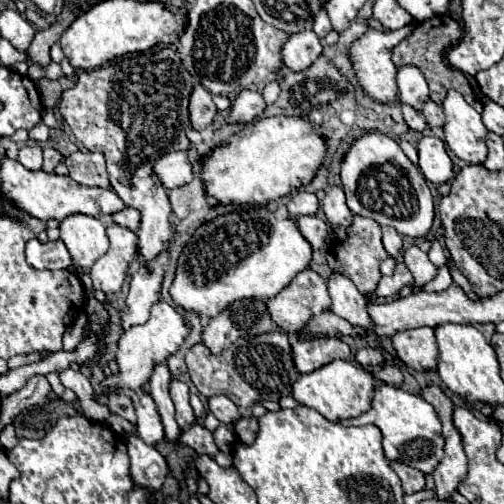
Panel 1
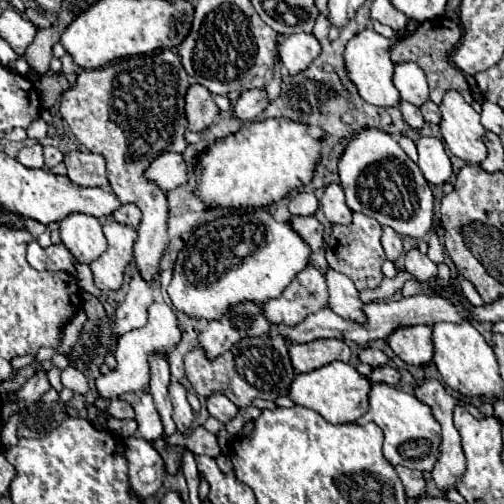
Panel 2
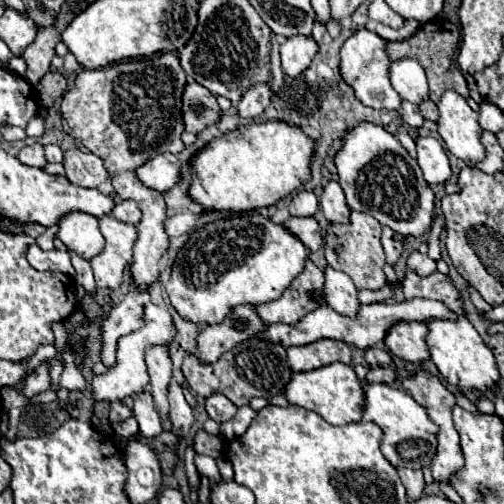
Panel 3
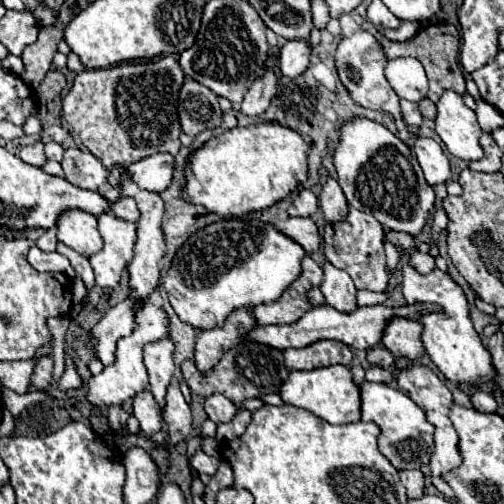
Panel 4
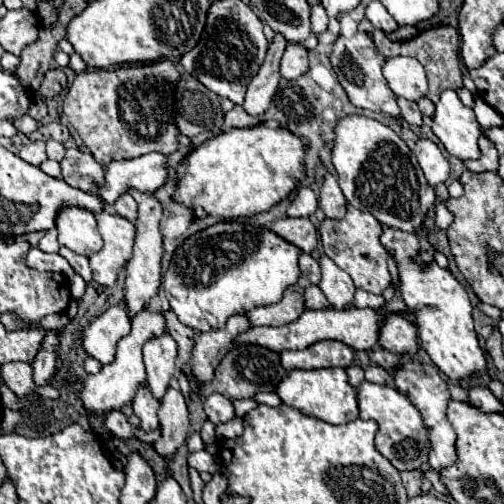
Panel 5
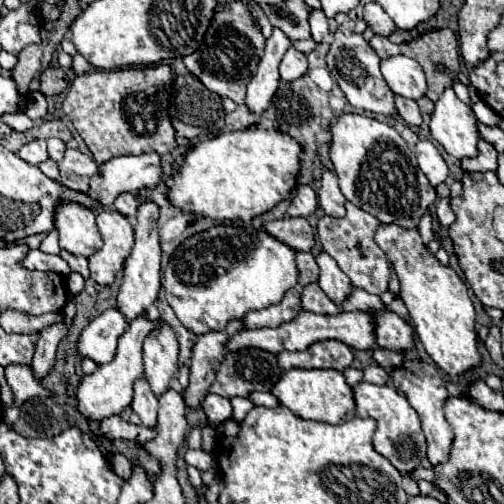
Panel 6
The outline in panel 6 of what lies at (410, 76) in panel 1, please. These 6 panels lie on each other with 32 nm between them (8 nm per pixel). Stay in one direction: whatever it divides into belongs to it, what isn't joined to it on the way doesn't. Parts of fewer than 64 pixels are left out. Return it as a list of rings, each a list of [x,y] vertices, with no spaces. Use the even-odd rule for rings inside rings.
[[[392,56],[382,60],[382,76],[390,90],[398,96],[418,100],[426,94],[424,70],[414,58]]]

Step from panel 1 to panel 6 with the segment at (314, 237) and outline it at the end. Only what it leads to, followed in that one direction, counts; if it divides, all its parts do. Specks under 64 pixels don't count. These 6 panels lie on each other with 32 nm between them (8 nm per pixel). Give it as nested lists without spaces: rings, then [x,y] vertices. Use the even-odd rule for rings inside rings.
[[[280,218],[280,220],[272,220],[266,226],[266,232],[272,232],[272,236],[276,236],[278,240],[284,240],[284,244],[288,244],[290,248],[296,250],[312,250],[316,244],[314,238],[314,230],[310,226],[310,222],[306,218]]]

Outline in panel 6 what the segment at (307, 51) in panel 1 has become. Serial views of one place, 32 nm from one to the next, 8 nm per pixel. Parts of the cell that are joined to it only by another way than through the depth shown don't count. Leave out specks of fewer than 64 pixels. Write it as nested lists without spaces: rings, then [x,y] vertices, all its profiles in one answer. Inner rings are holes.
[[[290,46],[280,62],[280,78],[282,80],[296,80],[300,76],[304,76],[308,72],[308,60],[306,54],[296,50],[294,46]]]

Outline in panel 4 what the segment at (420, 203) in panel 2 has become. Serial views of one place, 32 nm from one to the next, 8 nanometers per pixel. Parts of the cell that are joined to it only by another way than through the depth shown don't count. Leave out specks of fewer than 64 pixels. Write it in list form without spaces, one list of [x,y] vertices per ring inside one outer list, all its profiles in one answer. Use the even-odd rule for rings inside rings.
[[[366,118],[346,122],[334,152],[334,166],[338,170],[338,184],[352,208],[372,214],[390,230],[412,236],[418,236],[428,224],[430,212],[434,210],[434,190],[424,180],[408,146],[386,126]]]

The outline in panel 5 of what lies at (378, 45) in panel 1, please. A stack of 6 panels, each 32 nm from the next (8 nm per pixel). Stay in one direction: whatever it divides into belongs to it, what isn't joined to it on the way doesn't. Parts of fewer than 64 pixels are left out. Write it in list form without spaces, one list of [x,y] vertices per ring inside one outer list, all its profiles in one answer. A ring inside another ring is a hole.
[[[356,32],[352,38],[338,36],[330,62],[338,76],[338,82],[342,84],[342,88],[346,90],[346,94],[354,106],[366,108],[366,110],[376,110],[376,112],[386,112],[394,118],[400,118],[396,94],[390,90],[386,78],[382,76],[382,64],[386,62],[386,58],[374,46],[372,36],[368,36],[366,32]]]

